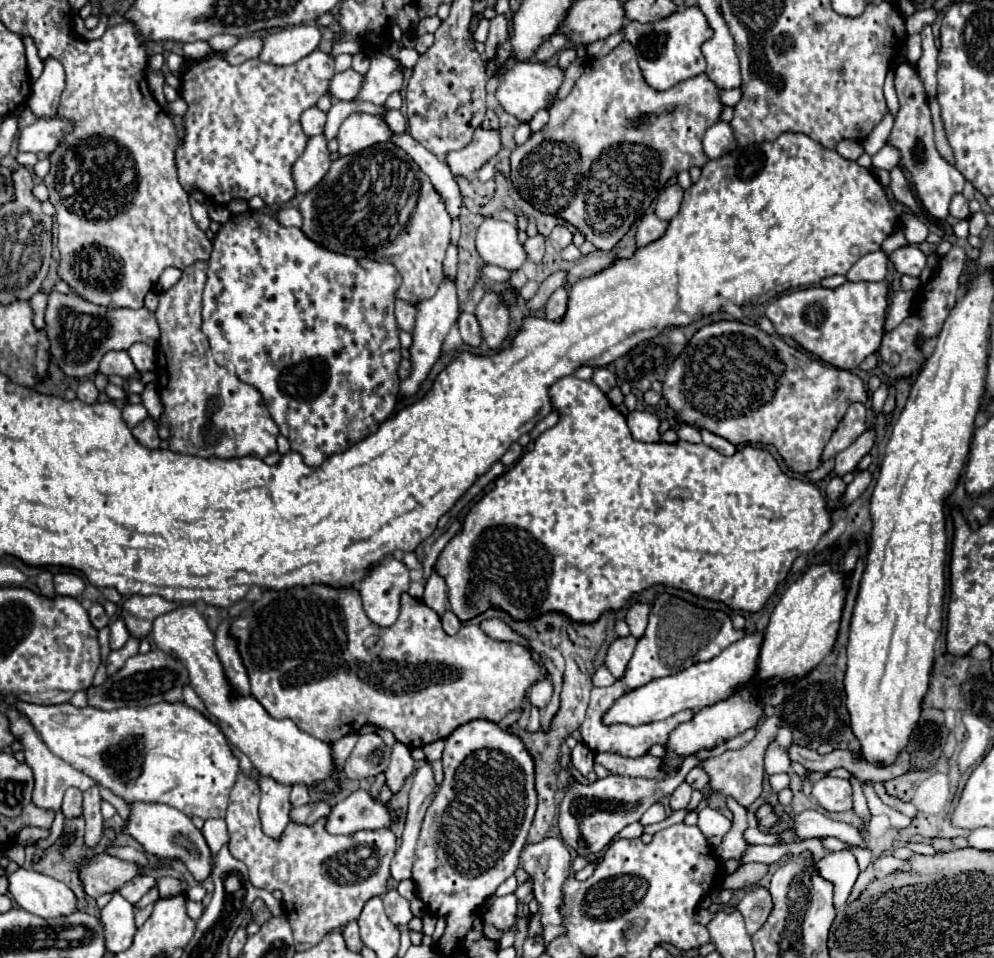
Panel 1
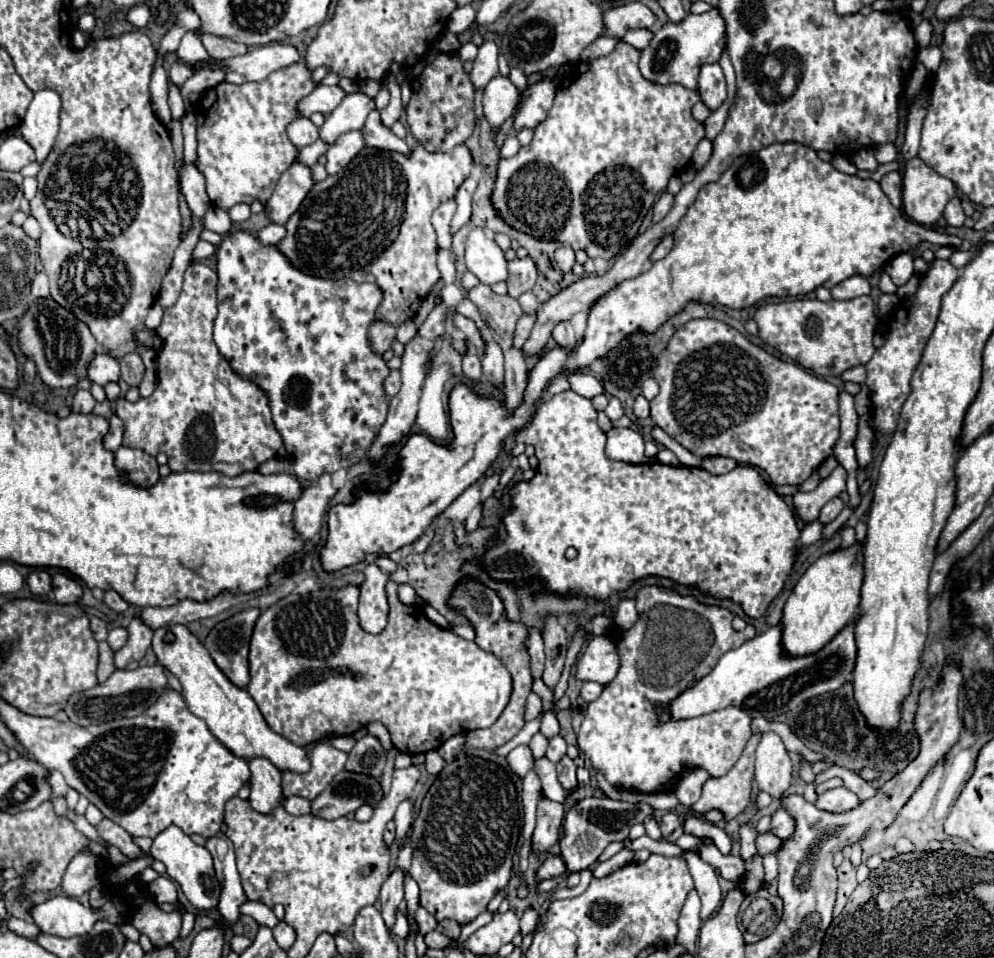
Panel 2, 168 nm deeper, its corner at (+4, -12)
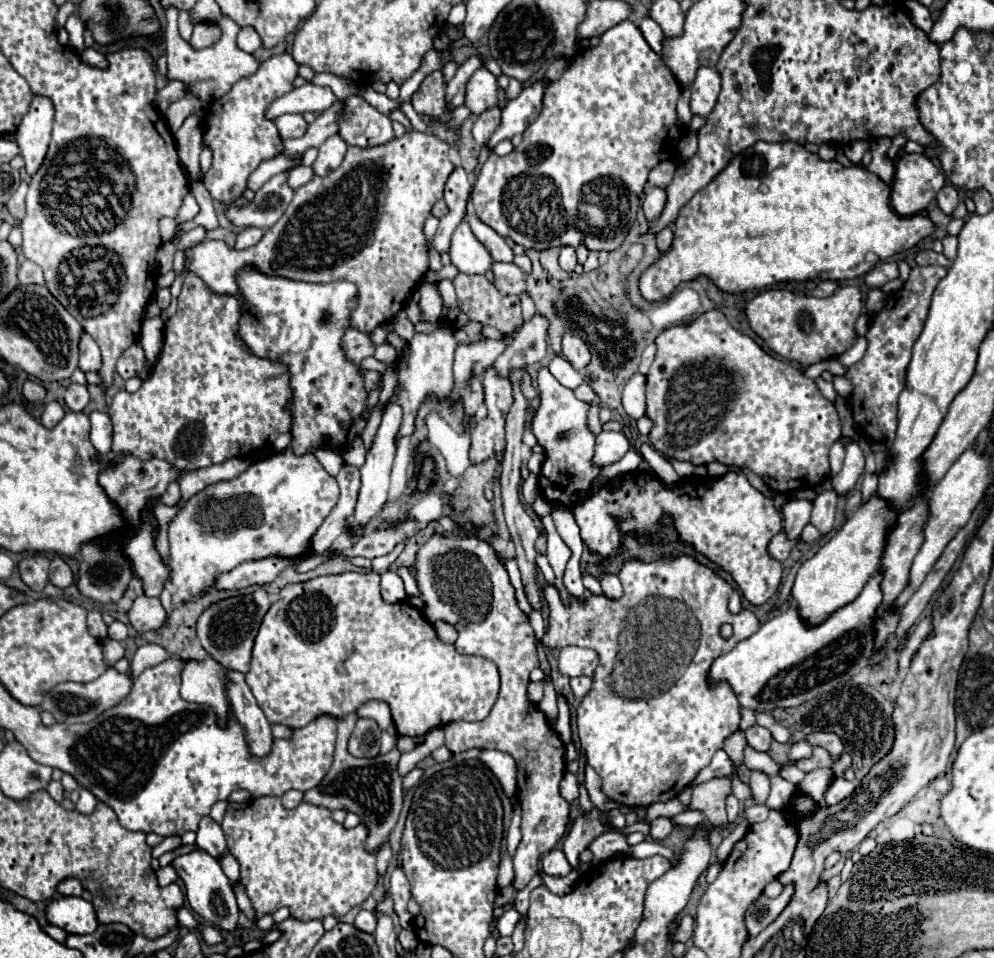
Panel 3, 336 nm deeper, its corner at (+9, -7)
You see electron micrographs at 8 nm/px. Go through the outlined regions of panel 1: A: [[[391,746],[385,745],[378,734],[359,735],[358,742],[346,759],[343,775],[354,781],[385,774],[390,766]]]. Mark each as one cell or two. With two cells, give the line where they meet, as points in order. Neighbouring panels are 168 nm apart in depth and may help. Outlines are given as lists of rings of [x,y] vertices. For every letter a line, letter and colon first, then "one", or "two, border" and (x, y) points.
A: one

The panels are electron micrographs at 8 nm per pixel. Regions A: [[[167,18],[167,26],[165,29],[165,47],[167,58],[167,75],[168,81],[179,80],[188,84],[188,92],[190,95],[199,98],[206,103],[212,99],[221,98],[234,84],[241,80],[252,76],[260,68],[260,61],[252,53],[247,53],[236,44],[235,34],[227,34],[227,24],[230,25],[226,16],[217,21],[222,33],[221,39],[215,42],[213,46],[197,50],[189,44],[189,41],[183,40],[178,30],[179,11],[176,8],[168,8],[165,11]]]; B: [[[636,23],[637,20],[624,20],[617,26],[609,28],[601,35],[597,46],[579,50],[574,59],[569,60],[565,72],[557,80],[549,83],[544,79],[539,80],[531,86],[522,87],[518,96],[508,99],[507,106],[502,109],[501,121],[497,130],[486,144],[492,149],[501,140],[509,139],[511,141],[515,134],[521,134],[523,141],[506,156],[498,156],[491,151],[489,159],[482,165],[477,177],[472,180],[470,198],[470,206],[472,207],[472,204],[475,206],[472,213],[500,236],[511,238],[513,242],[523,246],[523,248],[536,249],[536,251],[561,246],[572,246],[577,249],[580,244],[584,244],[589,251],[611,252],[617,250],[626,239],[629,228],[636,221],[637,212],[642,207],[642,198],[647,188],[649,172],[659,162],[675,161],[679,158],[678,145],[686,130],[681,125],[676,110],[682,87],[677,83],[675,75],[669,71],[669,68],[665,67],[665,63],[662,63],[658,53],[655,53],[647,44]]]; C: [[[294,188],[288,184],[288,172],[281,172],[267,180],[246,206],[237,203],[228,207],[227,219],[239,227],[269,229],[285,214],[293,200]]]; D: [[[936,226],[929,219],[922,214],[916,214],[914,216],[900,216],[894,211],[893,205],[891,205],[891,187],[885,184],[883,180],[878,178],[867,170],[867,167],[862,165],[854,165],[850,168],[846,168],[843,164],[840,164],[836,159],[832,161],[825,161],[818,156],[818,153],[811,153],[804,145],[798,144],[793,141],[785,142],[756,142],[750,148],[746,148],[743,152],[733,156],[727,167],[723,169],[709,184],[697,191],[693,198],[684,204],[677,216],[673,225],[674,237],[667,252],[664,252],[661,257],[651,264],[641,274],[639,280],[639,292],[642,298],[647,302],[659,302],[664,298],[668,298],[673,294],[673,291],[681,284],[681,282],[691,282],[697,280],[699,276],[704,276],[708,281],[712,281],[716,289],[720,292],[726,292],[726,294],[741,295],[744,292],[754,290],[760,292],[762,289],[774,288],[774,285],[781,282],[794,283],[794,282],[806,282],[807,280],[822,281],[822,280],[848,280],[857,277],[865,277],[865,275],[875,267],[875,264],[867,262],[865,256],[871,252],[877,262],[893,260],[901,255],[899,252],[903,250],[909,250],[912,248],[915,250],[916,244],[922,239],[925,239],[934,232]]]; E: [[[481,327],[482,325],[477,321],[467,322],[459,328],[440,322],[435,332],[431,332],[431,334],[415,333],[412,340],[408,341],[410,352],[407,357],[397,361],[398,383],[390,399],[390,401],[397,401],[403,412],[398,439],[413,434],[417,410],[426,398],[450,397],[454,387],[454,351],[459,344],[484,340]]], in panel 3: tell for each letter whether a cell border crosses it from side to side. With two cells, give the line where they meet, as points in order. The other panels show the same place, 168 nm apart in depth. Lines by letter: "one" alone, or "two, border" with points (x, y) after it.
A: one
B: two, border (547, 83), (542, 96), (540, 114), (522, 134)
C: one
D: one
E: one

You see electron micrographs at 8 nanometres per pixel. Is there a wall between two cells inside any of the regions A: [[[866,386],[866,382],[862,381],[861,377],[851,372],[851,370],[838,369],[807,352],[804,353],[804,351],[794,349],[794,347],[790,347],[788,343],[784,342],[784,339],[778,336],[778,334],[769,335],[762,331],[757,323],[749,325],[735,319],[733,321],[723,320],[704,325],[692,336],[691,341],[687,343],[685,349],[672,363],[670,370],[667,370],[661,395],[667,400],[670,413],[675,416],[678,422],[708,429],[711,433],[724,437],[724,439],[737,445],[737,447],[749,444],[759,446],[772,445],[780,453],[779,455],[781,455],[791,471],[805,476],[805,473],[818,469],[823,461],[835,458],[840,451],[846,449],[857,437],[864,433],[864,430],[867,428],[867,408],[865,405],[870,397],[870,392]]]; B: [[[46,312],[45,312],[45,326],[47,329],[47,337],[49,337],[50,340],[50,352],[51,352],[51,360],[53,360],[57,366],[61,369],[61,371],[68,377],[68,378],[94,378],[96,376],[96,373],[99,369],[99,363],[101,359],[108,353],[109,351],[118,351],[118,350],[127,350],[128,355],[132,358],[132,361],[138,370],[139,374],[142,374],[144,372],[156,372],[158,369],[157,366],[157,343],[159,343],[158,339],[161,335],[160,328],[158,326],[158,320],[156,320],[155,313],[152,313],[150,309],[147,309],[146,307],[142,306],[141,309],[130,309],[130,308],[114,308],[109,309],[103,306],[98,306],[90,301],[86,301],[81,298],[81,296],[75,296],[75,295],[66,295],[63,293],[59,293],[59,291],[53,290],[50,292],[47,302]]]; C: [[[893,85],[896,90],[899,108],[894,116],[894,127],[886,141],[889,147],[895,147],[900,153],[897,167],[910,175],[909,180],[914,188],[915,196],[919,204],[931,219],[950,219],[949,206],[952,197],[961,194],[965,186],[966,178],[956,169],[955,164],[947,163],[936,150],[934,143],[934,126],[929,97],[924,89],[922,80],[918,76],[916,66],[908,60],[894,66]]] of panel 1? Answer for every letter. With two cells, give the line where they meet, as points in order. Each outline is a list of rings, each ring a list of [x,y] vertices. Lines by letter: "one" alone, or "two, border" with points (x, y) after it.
A: two, border (865, 404), (859, 401), (854, 402), (845, 411), (821, 453), (822, 462)
B: two, border (155, 347), (139, 341), (135, 342), (127, 350)
C: one

